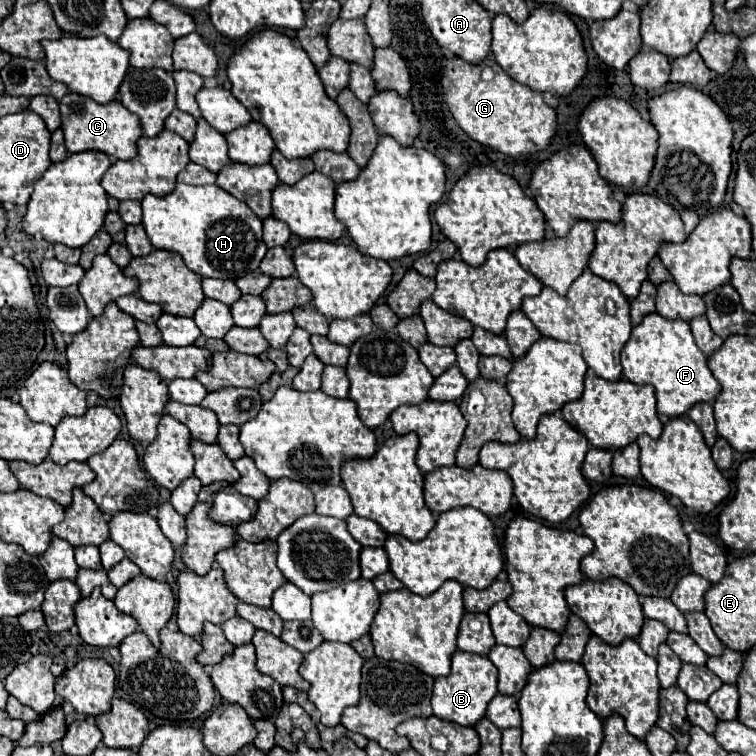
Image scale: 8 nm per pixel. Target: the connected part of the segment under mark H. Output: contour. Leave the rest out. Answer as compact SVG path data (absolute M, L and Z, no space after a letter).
M176 184L174 190L166 196L146 194L142 198L142 224L154 248L172 250L180 254L186 266L204 278L208 276L208 278L236 280L242 274L250 274L258 270L258 264L266 254L266 244L262 240L262 220L254 212L250 212L250 208L244 202L222 192L222 188L218 188L216 184L208 184L208 186Z

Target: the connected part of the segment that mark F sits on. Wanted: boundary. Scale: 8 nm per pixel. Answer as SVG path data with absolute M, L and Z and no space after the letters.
M658 312L646 314L642 322L632 328L630 340L620 352L620 360L626 380L654 386L658 412L670 418L684 416L696 402L710 402L720 392L718 380L708 368L708 360L696 346L690 324L684 320L670 320Z

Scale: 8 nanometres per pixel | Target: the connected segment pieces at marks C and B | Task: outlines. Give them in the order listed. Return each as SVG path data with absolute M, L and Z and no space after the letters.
M68 92L60 100L60 118L64 144L72 154L84 150L100 150L116 160L130 160L136 154L136 140L142 136L140 120L132 112L128 112L118 100L98 104L92 98Z
M456 650L452 656L452 670L448 676L438 676L432 690L432 710L444 720L456 722L460 726L472 726L484 716L488 702L498 694L496 690L496 670L494 664L480 654Z

